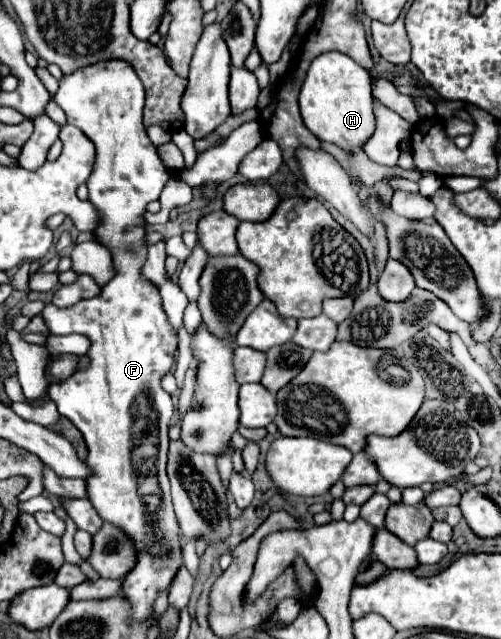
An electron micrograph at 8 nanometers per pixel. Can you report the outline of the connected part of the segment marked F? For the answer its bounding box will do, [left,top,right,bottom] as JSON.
[41,61,181,617]

